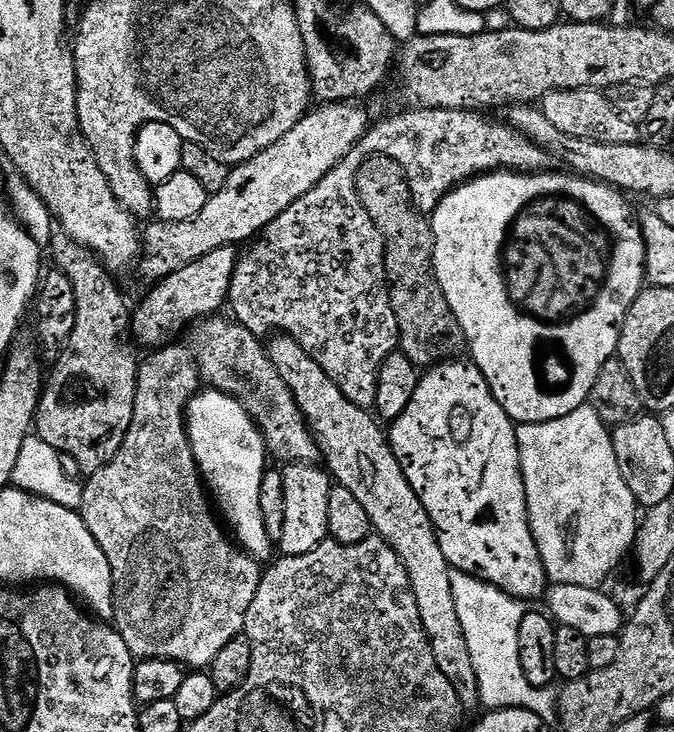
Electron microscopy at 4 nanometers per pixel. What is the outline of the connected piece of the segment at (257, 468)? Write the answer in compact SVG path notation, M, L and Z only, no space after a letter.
M201 390L188 404L186 423L196 465L200 467L200 475L211 499L218 505L223 523L240 547L255 560L271 561L274 542L270 534L266 534L266 522L262 522L262 506L258 502L266 471L266 449L256 421L234 397L215 390Z

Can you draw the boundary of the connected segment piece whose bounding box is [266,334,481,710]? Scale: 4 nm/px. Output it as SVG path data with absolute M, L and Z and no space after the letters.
M276 334L267 341L268 357L274 362L274 370L286 382L290 394L294 394L297 406L308 420L316 438L316 445L320 448L320 454L326 463L327 471L333 481L339 487L350 490L358 502L362 502L366 514L370 514L370 522L375 535L385 540L398 554L398 558L406 566L406 572L410 574L410 584L414 590L414 598L418 598L418 614L422 614L422 626L426 630L426 638L430 638L430 650L434 650L434 658L438 658L438 670L446 674L450 686L454 686L454 694L458 694L460 704L465 710L481 707L480 691L478 690L478 674L474 674L474 662L470 659L470 645L466 643L466 634L462 630L462 621L458 619L458 605L454 603L454 589L450 587L450 574L454 570L449 564L446 554L442 554L442 546L438 542L436 528L430 522L430 514L426 514L426 506L414 494L414 486L406 478L398 458L394 454L392 444L388 441L388 432L382 427L381 421L369 409L362 406L354 406L338 386L334 386L334 378L302 350L302 346L292 336Z

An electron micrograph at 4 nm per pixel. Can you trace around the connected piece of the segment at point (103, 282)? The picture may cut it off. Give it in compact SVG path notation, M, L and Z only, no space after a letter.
M58 223L52 225L52 237L49 238L47 251L52 251L55 271L66 274L74 285L74 330L68 343L55 357L56 365L50 368L46 383L40 394L40 405L34 421L35 435L42 438L54 450L69 456L73 465L81 468L84 474L102 470L118 454L126 434L130 430L130 422L134 418L136 391L138 390L138 374L141 361L136 360L137 349L123 340L130 332L130 307L124 301L120 288L116 285L117 277L109 272L103 260L90 251L82 242L76 242Z

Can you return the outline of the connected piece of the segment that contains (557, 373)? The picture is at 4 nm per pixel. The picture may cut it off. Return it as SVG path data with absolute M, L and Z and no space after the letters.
M497 170L475 177L467 184L453 188L442 198L442 202L430 216L436 239L434 270L442 286L442 294L446 294L446 302L450 302L454 318L458 318L466 334L467 351L472 352L471 363L475 364L476 369L486 378L494 398L498 398L502 410L506 410L508 417L516 424L537 424L550 422L554 418L566 418L570 410L578 410L589 403L598 370L602 370L602 366L617 355L620 347L620 327L624 324L630 306L634 306L634 302L646 287L644 235L637 217L632 217L632 208L628 205L629 197L619 188L612 188L601 180L589 180L587 176L569 174L564 170L552 171L541 170L525 174Z

